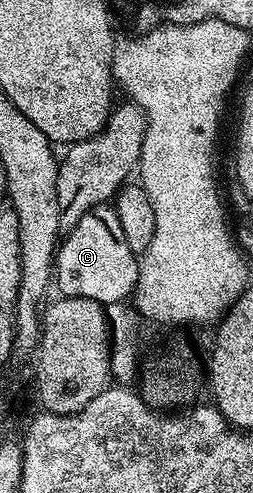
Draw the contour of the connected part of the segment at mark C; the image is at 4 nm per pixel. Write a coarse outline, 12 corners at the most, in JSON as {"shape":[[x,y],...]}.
{"shape":[[115,207],[59,241],[54,288],[103,304],[136,291],[140,262]]}

